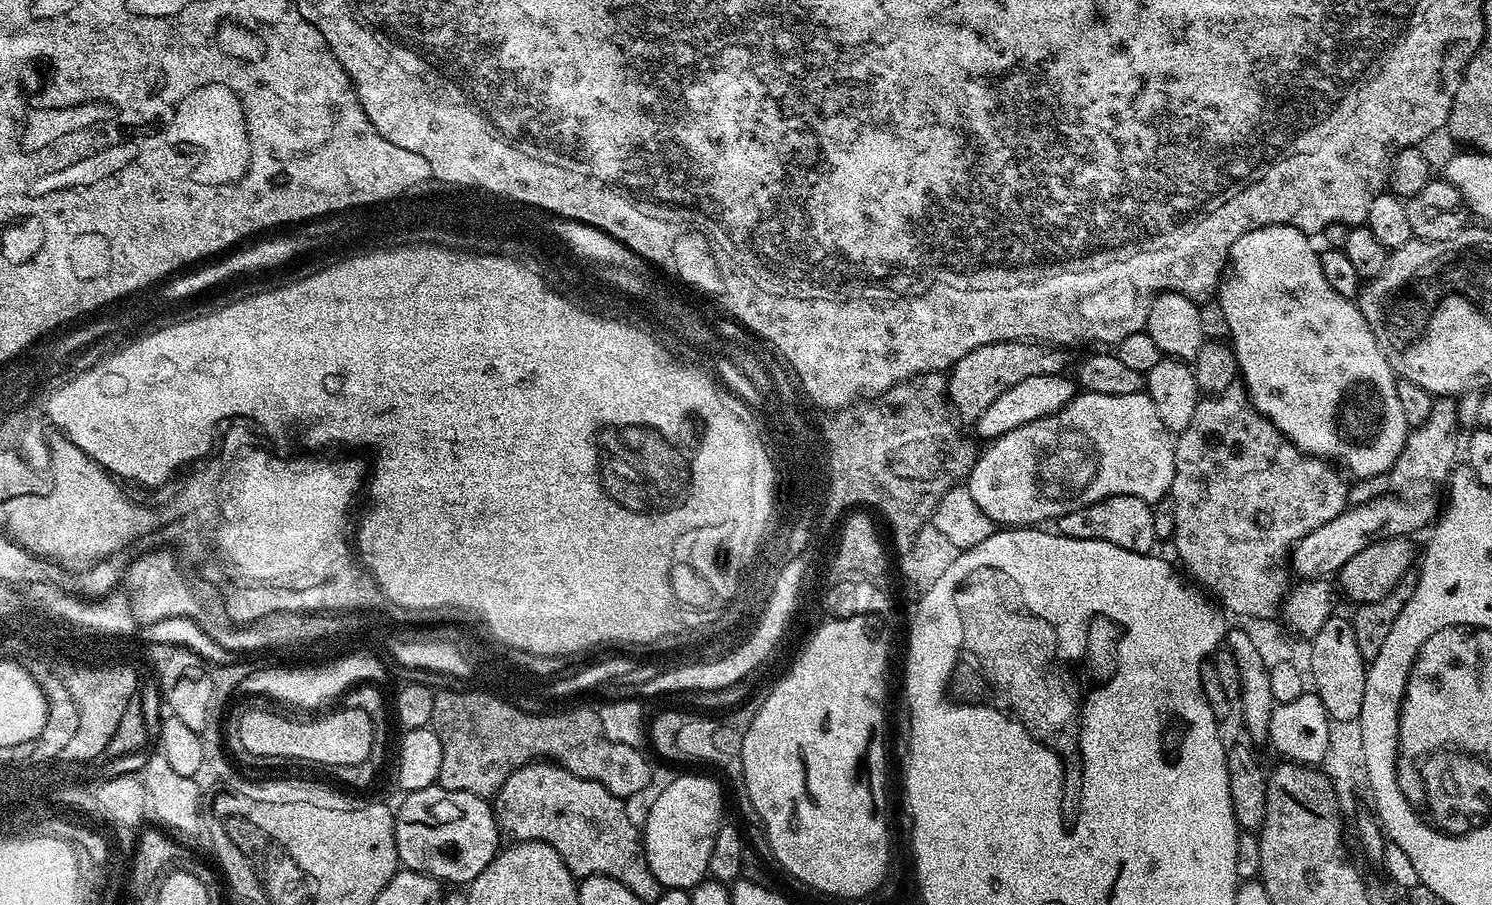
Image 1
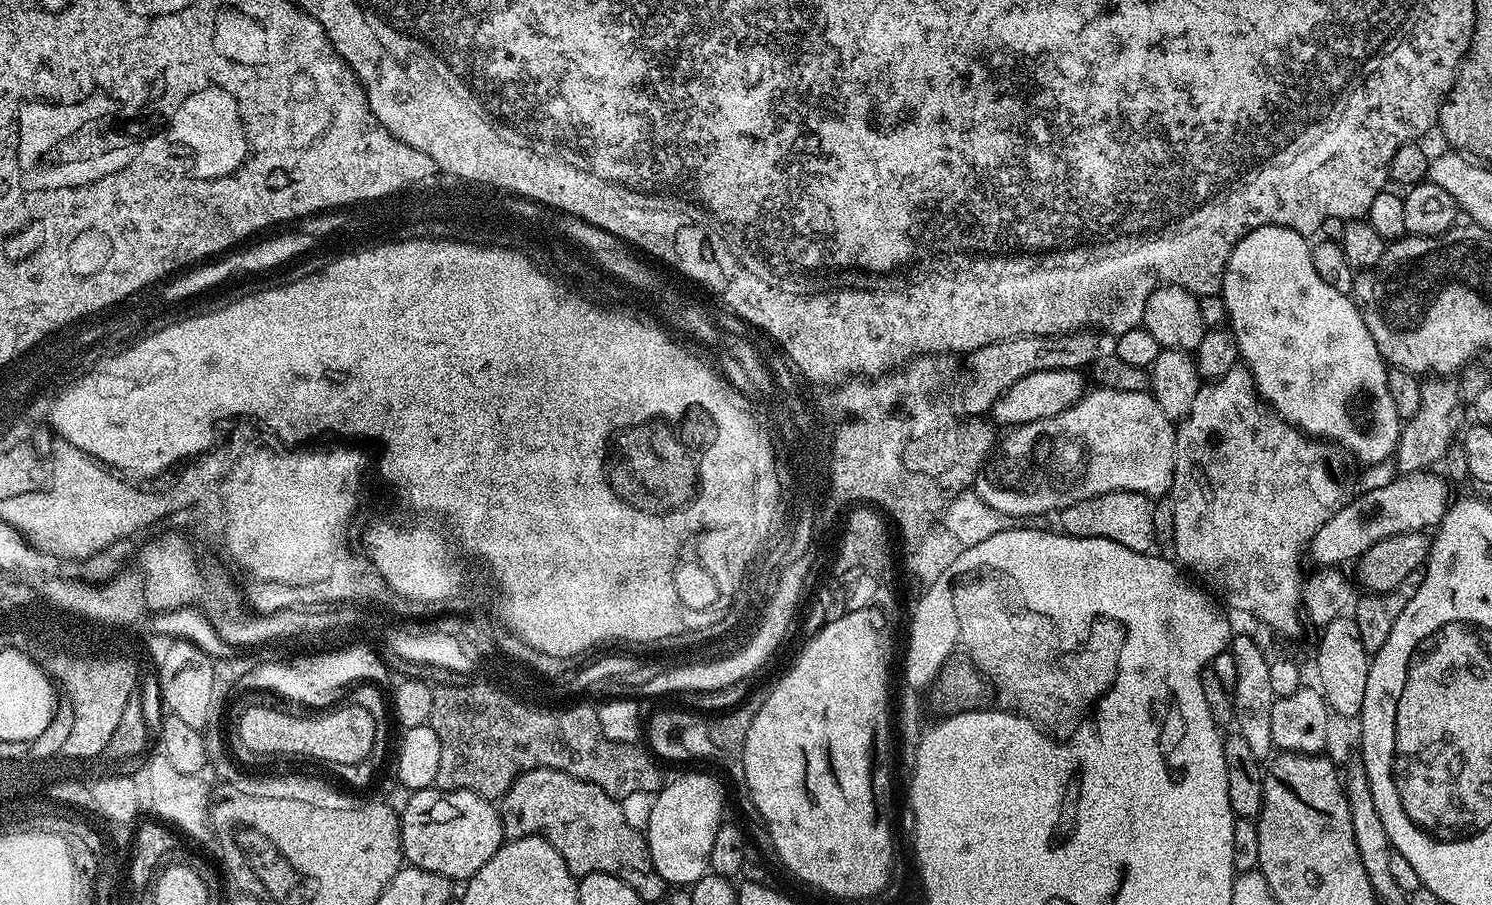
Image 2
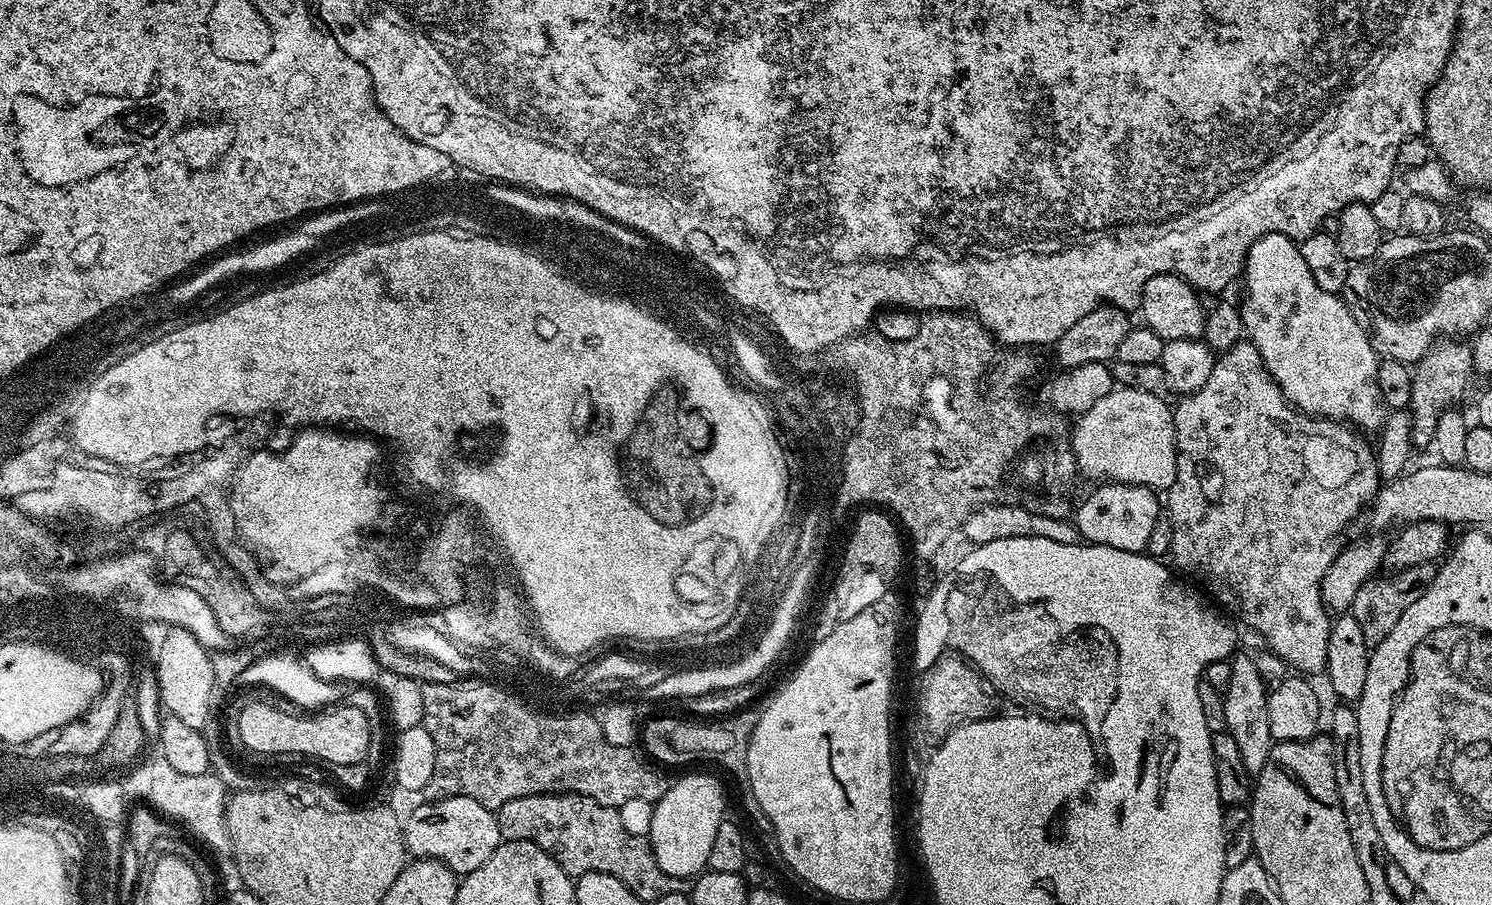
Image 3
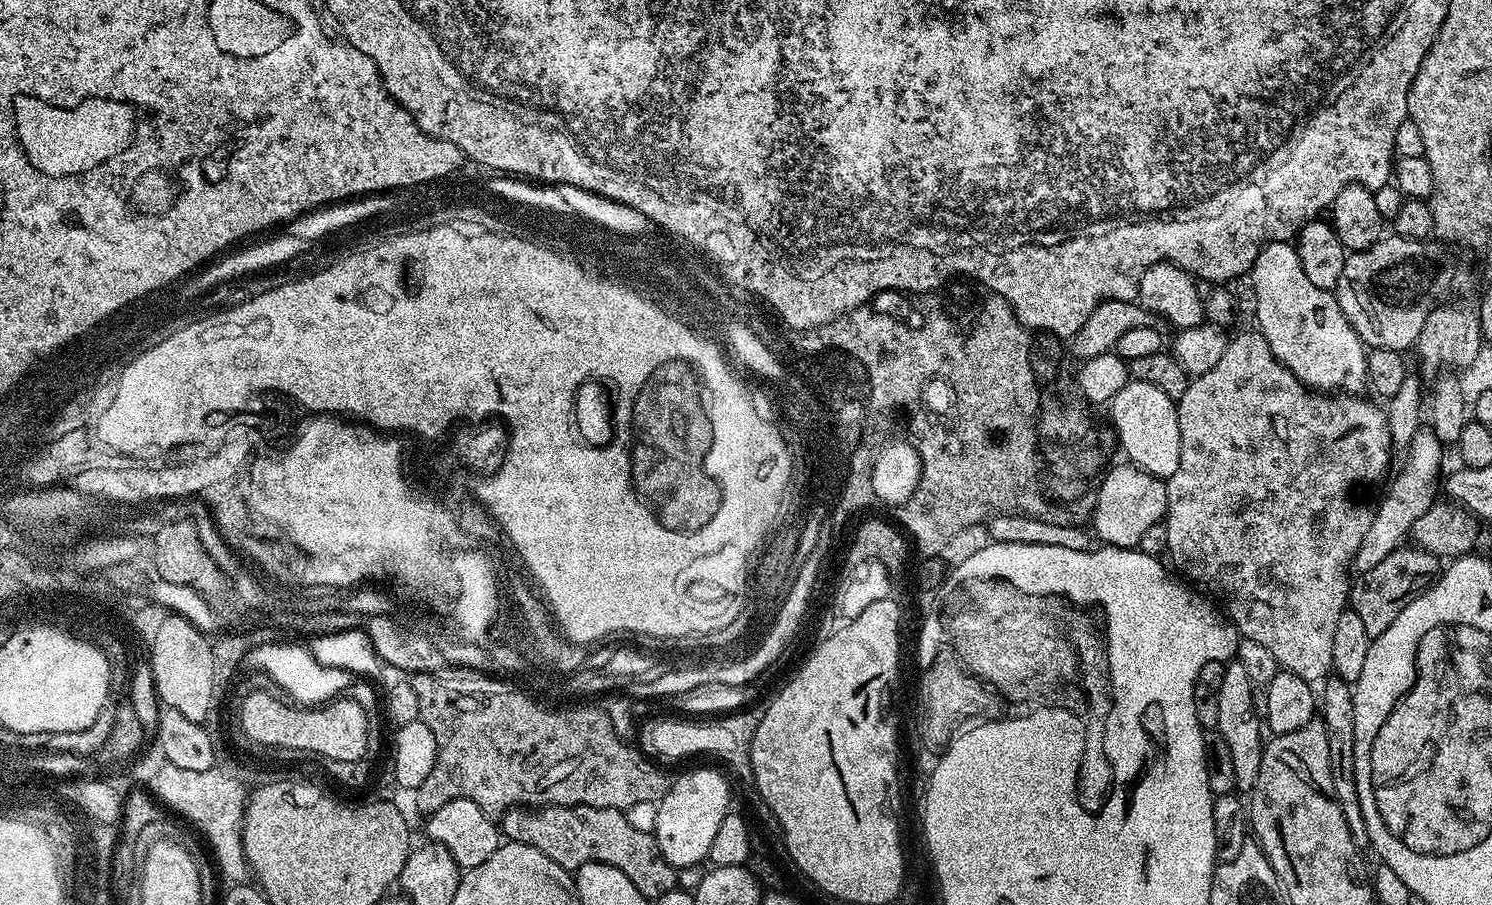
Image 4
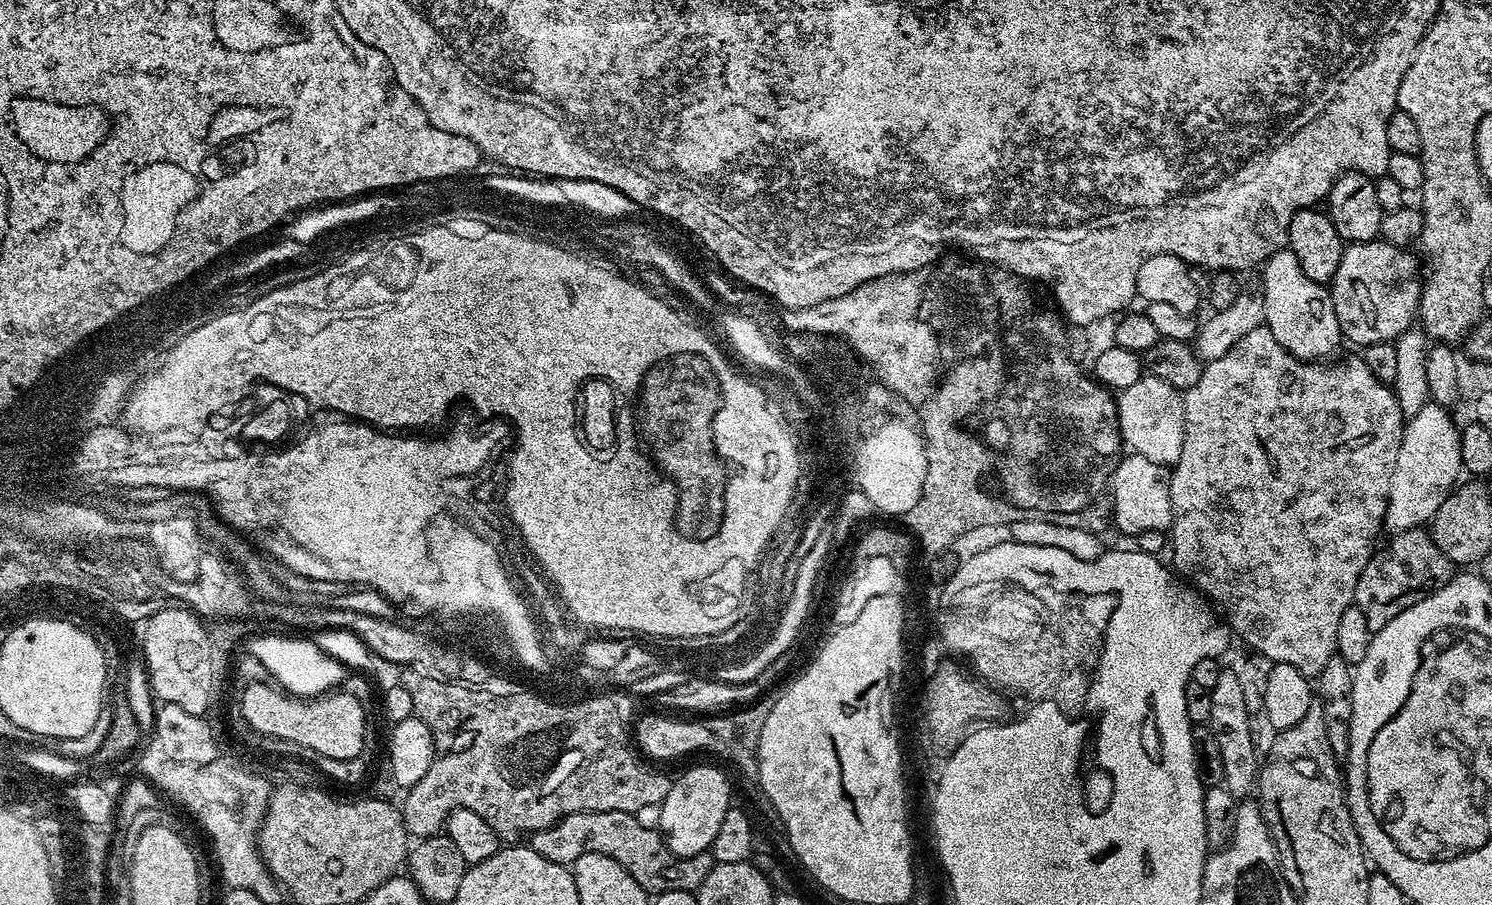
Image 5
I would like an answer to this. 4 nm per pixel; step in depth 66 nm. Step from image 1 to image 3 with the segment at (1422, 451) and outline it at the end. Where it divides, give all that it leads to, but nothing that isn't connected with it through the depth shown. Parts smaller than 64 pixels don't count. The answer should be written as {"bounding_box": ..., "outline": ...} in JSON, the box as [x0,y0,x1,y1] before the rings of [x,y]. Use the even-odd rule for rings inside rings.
{"bounding_box":[1412,338,1474,445],"outline":[[[1440,338],[1429,348],[1428,353],[1416,361],[1412,368],[1412,443],[1431,445],[1439,416],[1456,404],[1455,400],[1468,388],[1468,379],[1474,376],[1472,345],[1460,338]]]}

